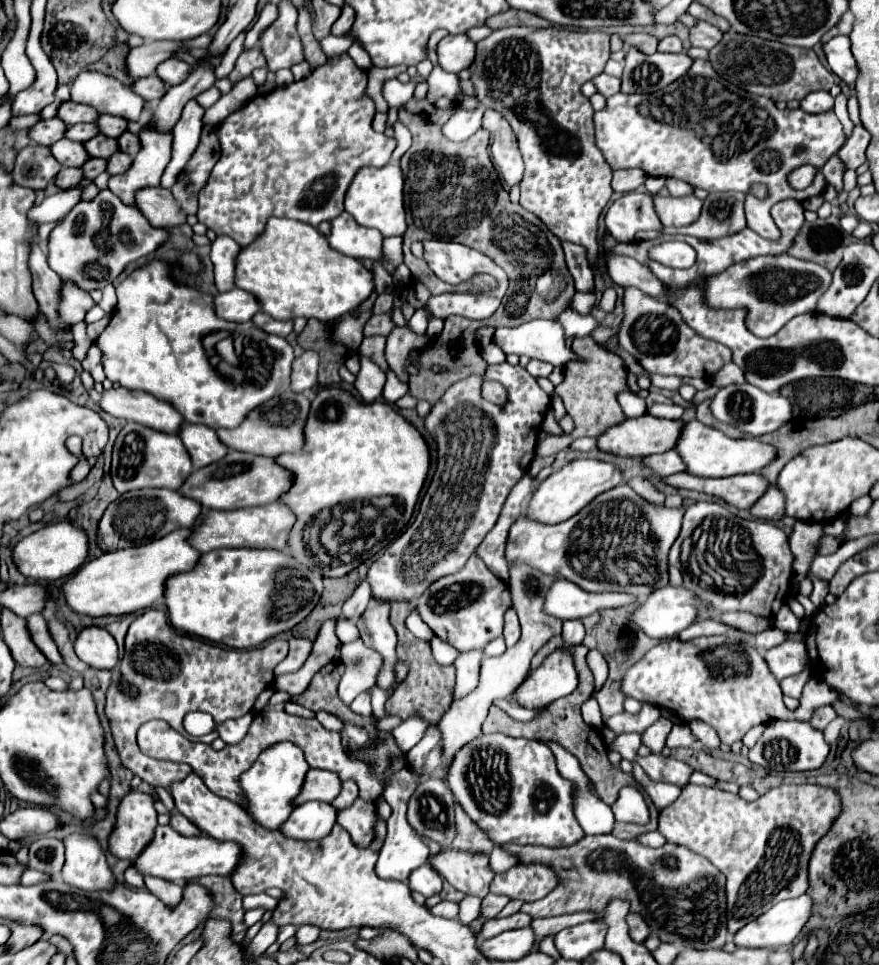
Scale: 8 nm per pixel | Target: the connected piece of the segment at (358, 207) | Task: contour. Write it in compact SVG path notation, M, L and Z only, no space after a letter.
M400 165L386 167L364 167L354 177L348 193L346 193L346 211L364 227L378 229L384 237L404 235L406 233L406 211L404 211L404 177Z

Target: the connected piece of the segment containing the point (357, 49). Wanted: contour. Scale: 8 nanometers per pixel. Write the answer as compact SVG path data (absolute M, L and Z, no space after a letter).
M354 43L347 53L361 69L368 70L372 67L370 56L359 44Z

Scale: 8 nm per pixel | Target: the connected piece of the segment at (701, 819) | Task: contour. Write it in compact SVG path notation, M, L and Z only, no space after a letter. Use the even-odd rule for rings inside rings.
M686 785L680 797L659 813L658 831L668 843L686 845L704 855L726 875L728 933L734 935L768 911L770 905L808 891L808 861L814 843L830 831L838 813L842 813L840 795L824 785L780 785L756 801L744 801L740 795L722 789ZM770 855L774 863L768 861ZM760 861L764 865L758 869Z

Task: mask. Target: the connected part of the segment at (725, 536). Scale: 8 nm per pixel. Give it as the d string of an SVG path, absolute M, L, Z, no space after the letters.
M698 501L686 509L682 531L670 549L670 565L678 567L684 575L684 587L698 593L698 597L710 603L708 611L702 611L700 619L710 619L724 611L748 611L772 619L778 609L786 603L792 579L792 561L794 555L788 545L788 535L770 521L758 519L740 519L732 515L724 505Z

